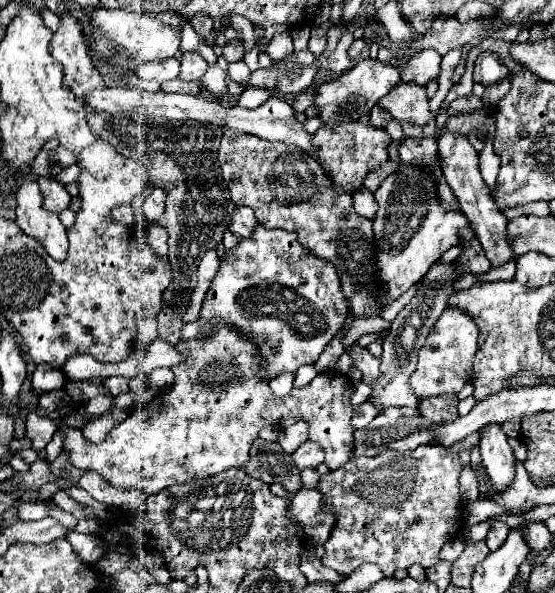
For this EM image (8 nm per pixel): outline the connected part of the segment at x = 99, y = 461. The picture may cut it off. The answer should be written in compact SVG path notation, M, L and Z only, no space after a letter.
M225 324L217 326L213 336L193 338L177 344L177 350L183 352L187 360L173 366L173 374L175 374L173 386L157 394L145 408L129 414L129 418L119 426L115 426L103 442L93 444L81 434L81 430L77 428L67 430L65 448L71 450L73 466L81 470L99 472L117 490L137 488L147 494L157 494L163 488L173 484L215 476L231 466L239 468L249 456L249 444L257 438L263 426L273 424L277 428L287 428L297 422L309 424L309 440L323 448L325 466L329 470L337 470L353 458L353 426L351 426L353 384L345 374L337 370L317 374L309 386L301 390L291 390L285 398L277 398L271 392L269 384L259 382L259 378L253 372L253 366L259 362L259 354L253 342L225 328Z

